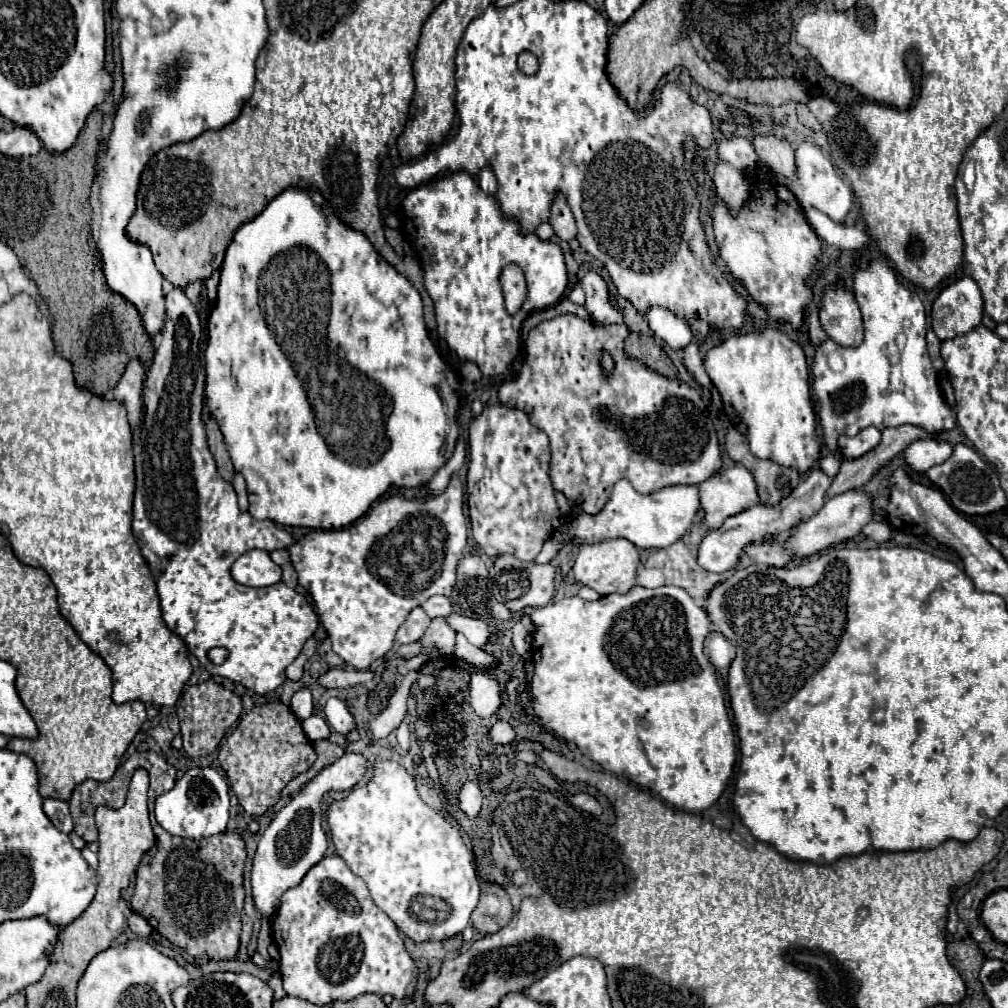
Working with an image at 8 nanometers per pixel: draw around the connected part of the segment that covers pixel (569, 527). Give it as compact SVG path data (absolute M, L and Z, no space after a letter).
M628 480L614 484L606 506L598 514L574 514L560 526L566 544L596 544L610 538L628 538L638 548L666 548L678 542L692 526L694 516L700 510L700 496L696 486L668 486L652 494L640 494Z

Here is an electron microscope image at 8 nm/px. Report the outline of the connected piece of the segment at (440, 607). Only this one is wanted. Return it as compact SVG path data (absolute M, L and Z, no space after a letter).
M432 596L428 598L424 604L422 604L424 612L430 616L430 618L438 618L438 616L448 616L452 614L452 604L446 596Z

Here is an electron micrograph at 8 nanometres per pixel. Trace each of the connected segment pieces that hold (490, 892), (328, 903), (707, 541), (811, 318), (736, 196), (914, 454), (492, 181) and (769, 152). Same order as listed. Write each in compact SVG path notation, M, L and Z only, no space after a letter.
M482 884L480 902L472 912L472 928L478 934L492 934L504 928L514 916L508 894L496 884Z
M324 856L298 886L286 890L272 918L272 940L280 950L284 990L314 1004L350 1000L364 992L410 996L418 968L404 950L396 924L372 902L366 882L340 856Z
M812 468L804 482L800 482L800 486L788 496L784 498L784 502L780 502L778 506L764 506L764 504L756 504L750 506L748 510L742 510L740 514L728 516L724 520L724 524L718 530L712 530L704 536L704 540L698 546L698 564L710 572L726 572L732 566L736 566L738 558L744 554L744 546L752 544L752 542L762 542L764 538L774 538L786 530L790 530L792 526L796 526L798 522L810 518L812 514L816 514L816 510L820 510L826 502L826 492L832 484L832 478L828 478L820 468Z
M812 310L808 316L806 316L806 324L808 324L808 336L812 340L814 346L818 346L820 342L824 342L828 336L824 334L822 326L820 326L820 318L818 318L818 310Z
M722 162L722 166L716 166L714 186L716 186L716 194L732 210L736 210L748 198L748 180L746 180L746 176L740 170L736 170L734 166L726 164L726 162Z
M924 438L912 442L904 450L904 460L910 464L912 470L926 472L928 468L946 462L952 456L952 444L936 438Z
M484 166L484 170L480 170L480 188L486 194L496 194L496 176L490 166Z
M754 136L752 146L766 166L770 166L776 174L792 178L796 162L794 152L788 150L788 140L780 140L778 136Z

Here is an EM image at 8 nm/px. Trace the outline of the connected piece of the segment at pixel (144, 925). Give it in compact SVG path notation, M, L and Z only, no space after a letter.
M136 912L128 918L128 926L130 926L130 930L132 930L134 934L144 936L144 938L148 938L150 932L152 932L152 928L148 926L148 922L146 922L144 918L140 918L140 914L136 914Z

